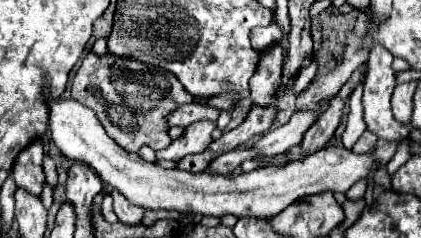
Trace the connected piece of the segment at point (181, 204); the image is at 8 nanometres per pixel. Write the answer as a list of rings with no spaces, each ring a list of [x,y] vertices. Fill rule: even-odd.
[[[58,99],[50,103],[50,135],[62,155],[92,167],[106,185],[120,191],[130,203],[144,209],[174,209],[180,213],[200,213],[214,217],[222,217],[226,213],[232,213],[236,217],[274,217],[290,203],[296,203],[304,197],[320,195],[326,191],[346,193],[356,181],[366,179],[376,165],[388,165],[398,149],[398,141],[386,139],[378,139],[376,149],[364,155],[356,155],[354,151],[348,151],[344,147],[326,145],[324,149],[298,161],[286,165],[268,165],[226,179],[208,173],[164,169],[160,165],[144,161],[136,153],[122,151],[122,147],[118,147],[118,143],[114,143],[114,139],[106,135],[94,111],[74,99]]]

